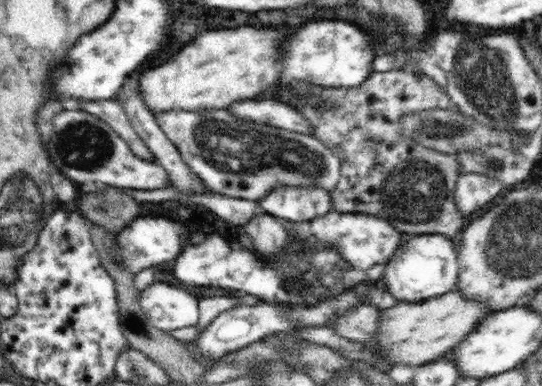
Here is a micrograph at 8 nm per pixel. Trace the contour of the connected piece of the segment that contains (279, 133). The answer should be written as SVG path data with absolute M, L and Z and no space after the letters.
M172 109L153 115L178 148L182 160L212 192L258 202L275 188L320 187L332 193L340 182L340 158L314 135L242 120L227 109L196 112Z

